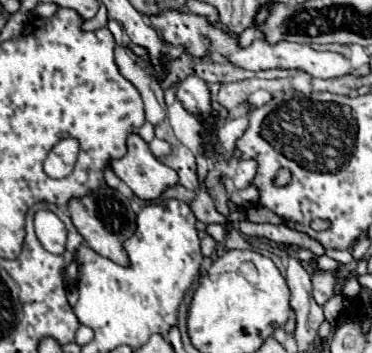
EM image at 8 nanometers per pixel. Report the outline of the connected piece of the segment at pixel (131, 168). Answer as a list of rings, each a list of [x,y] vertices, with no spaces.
[[[137,133],[127,137],[127,153],[121,159],[111,159],[109,167],[139,199],[147,201],[157,199],[169,185],[179,181],[171,167],[163,165],[151,155],[149,145]]]

